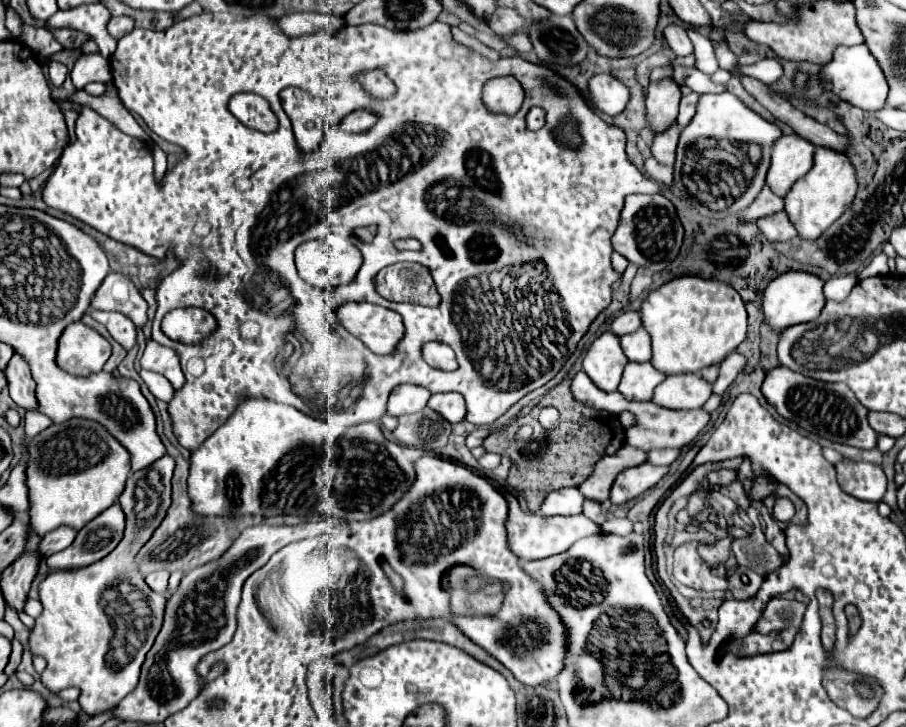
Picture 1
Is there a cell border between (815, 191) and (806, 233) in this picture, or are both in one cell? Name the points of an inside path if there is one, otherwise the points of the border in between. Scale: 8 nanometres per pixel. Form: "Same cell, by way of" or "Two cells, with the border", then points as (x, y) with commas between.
Same cell, by way of (805, 211)

